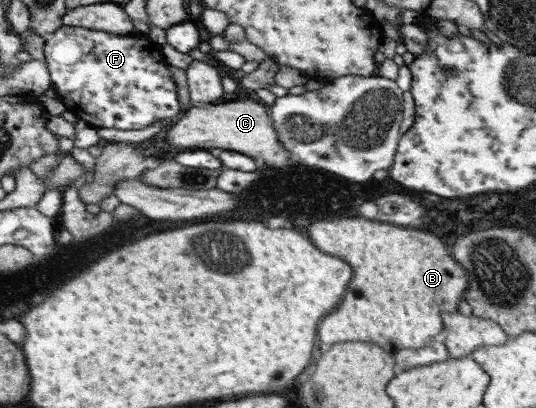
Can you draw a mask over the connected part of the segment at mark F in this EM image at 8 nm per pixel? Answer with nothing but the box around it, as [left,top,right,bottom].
[46,27,181,131]

